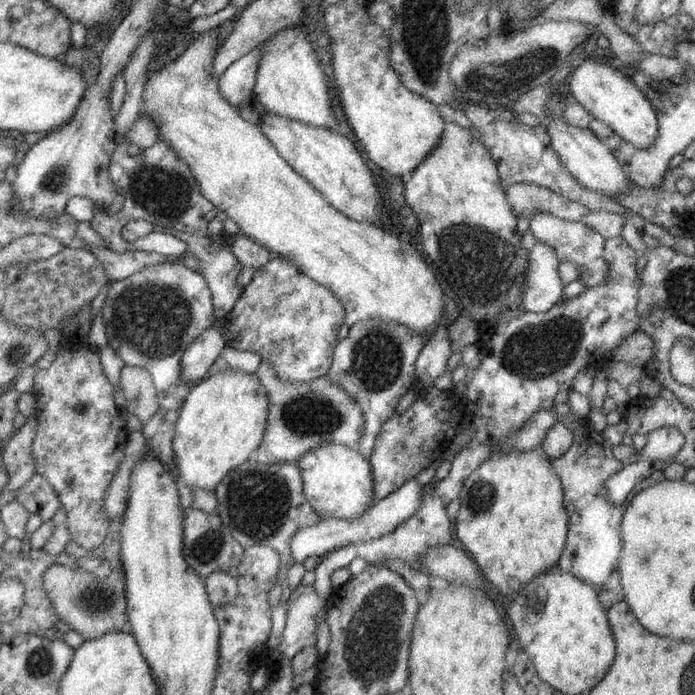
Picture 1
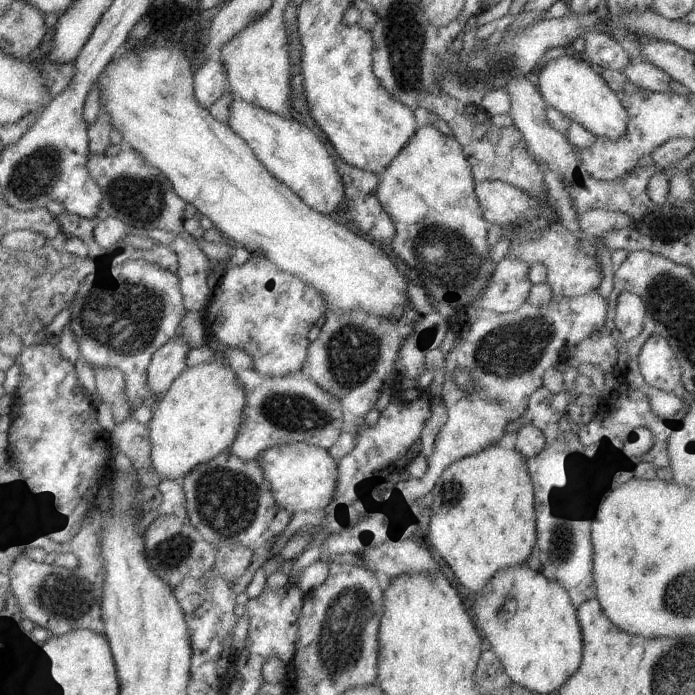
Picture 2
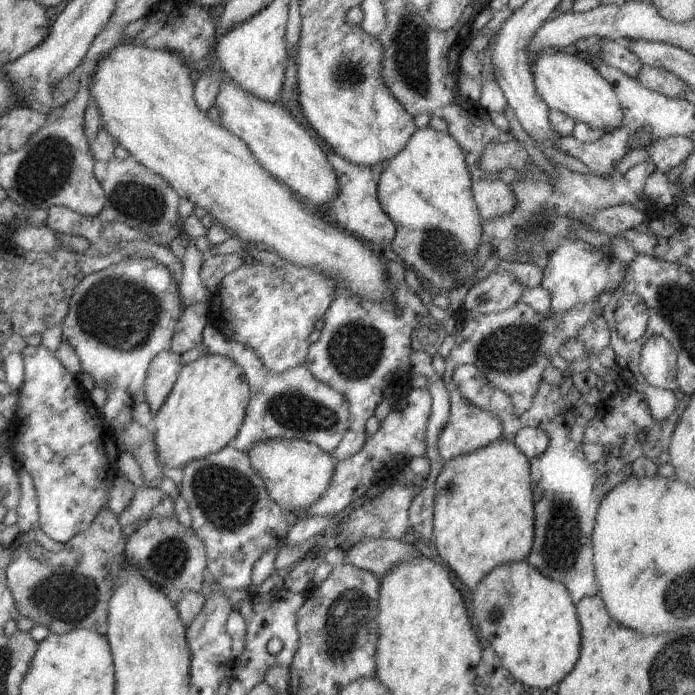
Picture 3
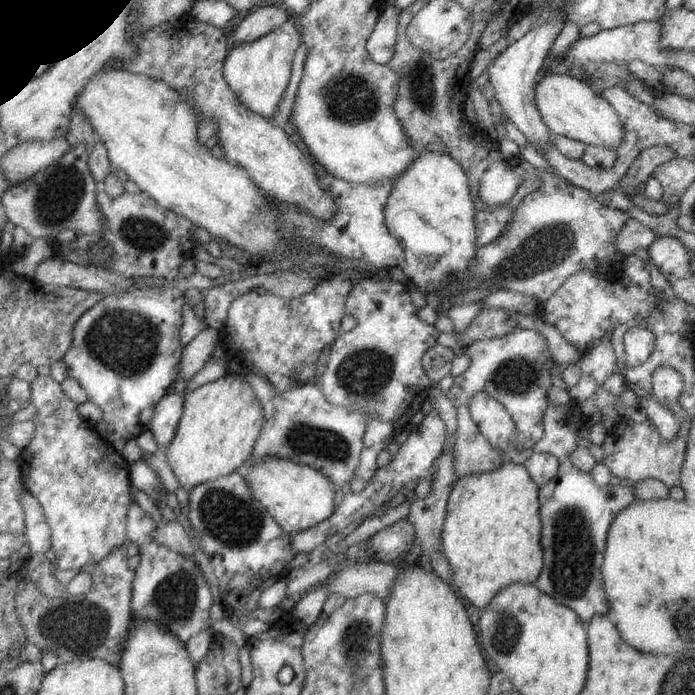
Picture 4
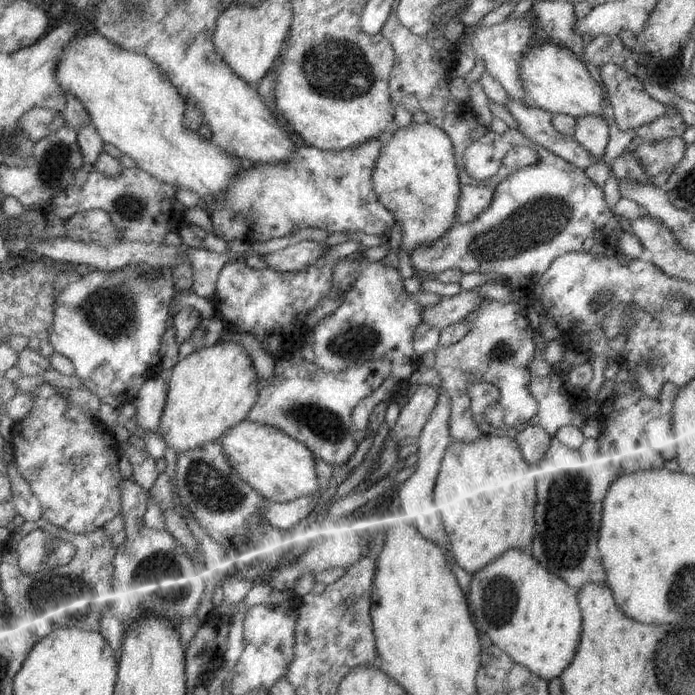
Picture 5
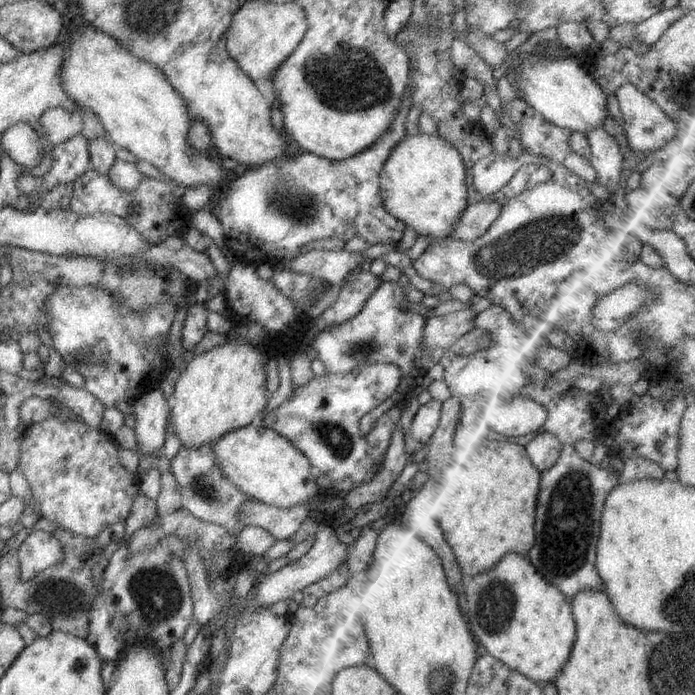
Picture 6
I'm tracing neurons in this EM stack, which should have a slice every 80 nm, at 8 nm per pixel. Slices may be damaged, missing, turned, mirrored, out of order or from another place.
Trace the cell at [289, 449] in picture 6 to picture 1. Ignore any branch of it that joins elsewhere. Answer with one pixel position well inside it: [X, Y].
[336, 480]

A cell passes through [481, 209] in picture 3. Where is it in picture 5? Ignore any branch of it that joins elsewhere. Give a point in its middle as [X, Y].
[472, 200]

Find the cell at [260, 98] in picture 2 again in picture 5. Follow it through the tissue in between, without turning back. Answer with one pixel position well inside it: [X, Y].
[248, 37]

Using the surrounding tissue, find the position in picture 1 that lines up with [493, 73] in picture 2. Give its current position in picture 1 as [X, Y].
[520, 72]

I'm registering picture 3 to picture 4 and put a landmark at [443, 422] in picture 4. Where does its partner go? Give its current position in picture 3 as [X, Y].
[435, 395]

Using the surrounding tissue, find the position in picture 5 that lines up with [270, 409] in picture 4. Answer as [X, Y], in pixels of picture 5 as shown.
[258, 382]

